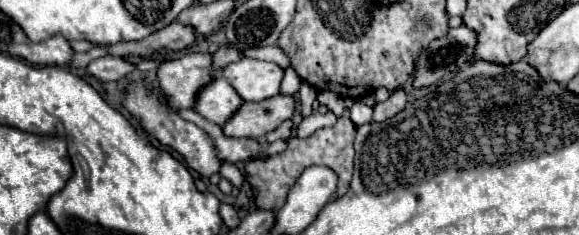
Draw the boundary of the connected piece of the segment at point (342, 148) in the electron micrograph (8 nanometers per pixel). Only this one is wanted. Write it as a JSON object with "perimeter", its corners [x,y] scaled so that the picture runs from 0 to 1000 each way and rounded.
{"perimeter":[[[591,489],[591,498],[584,498],[584,523],[577,540],[549,549],[532,591],[501,583],[497,634],[480,660],[456,660],[446,677],[428,677],[421,694],[421,728],[425,728],[425,770],[439,804],[439,872],[456,898],[480,898],[491,872],[497,804],[511,779],[518,736],[539,702],[560,702],[560,711],[573,719],[584,745],[580,838],[598,830],[604,804],[608,728],[611,728],[611,626],[608,626],[611,574],[615,574],[611,523],[604,515],[604,498]]]}

